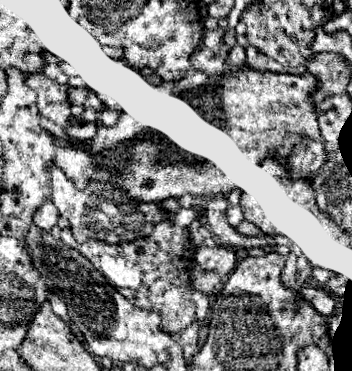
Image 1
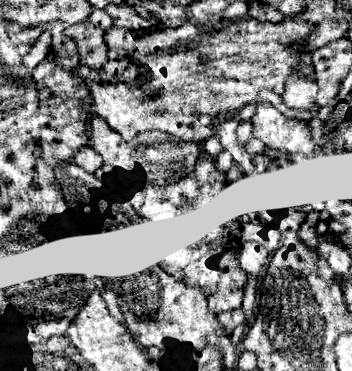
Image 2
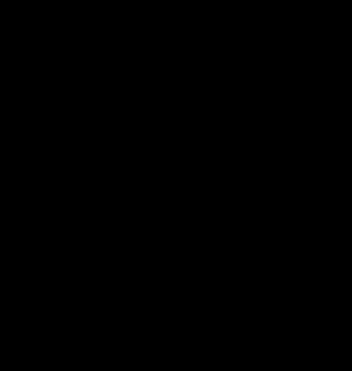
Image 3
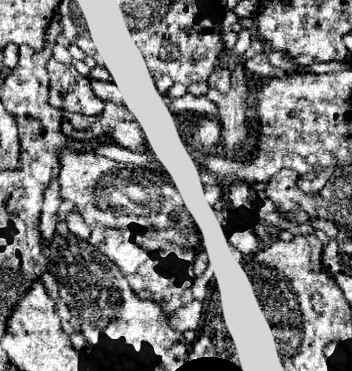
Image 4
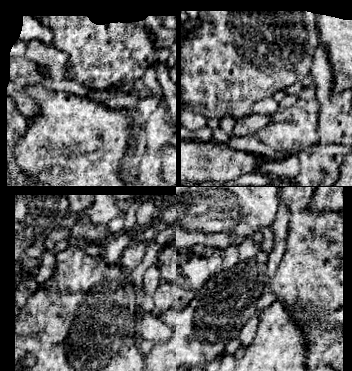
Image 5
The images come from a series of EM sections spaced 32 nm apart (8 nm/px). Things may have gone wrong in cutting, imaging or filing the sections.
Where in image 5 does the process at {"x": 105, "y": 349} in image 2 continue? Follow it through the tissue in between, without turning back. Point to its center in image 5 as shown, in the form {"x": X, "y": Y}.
{"x": 272, "y": 360}

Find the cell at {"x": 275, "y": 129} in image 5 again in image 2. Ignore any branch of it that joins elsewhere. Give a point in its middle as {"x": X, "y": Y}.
{"x": 92, "y": 45}

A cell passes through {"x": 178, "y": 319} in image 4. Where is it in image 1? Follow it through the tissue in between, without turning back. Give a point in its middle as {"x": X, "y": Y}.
{"x": 186, "y": 338}

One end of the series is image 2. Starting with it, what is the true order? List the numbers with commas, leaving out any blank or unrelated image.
2, 1, 4, 5

